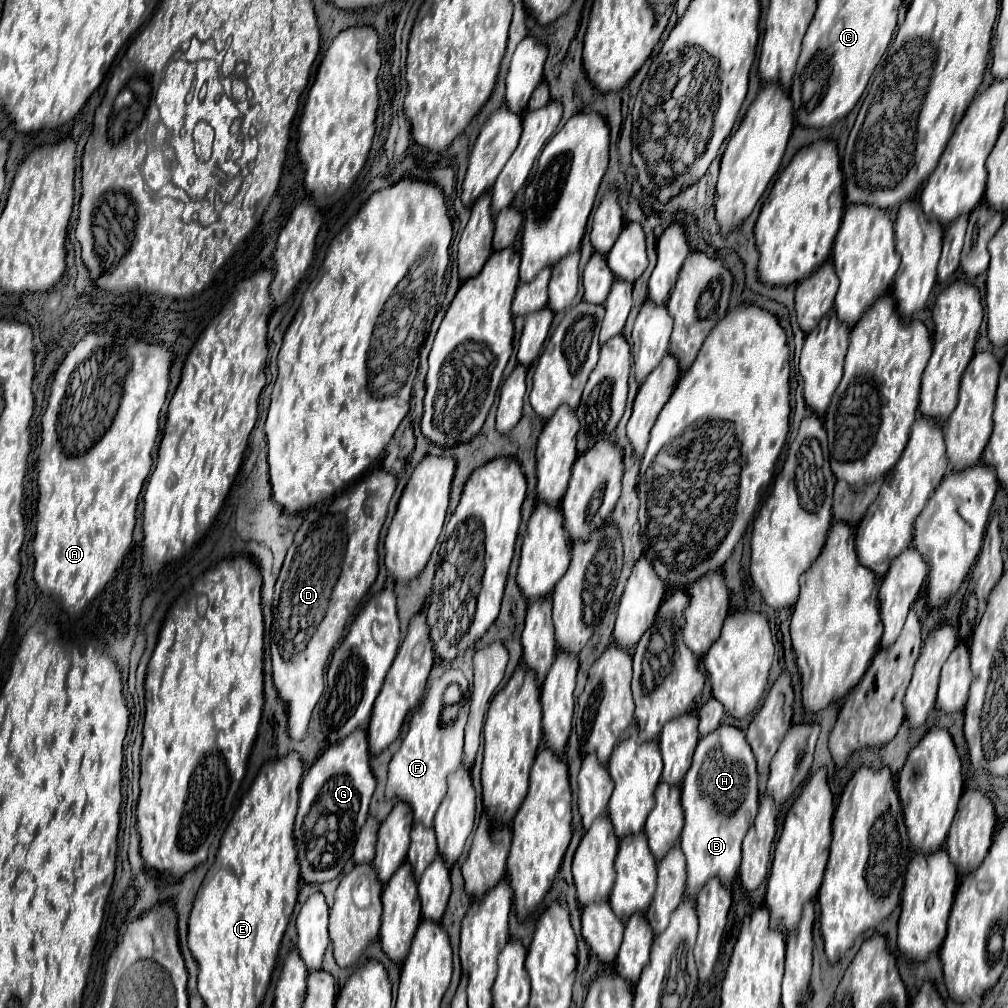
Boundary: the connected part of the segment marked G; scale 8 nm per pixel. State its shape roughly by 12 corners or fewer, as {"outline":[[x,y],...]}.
{"outline":[[366,731],[302,781],[294,825],[304,883],[352,857],[376,779]]}

